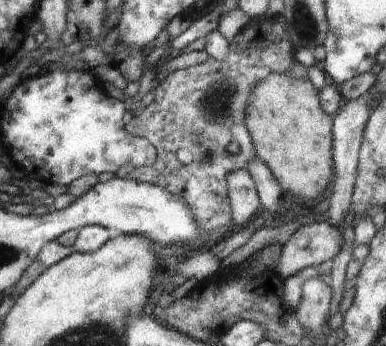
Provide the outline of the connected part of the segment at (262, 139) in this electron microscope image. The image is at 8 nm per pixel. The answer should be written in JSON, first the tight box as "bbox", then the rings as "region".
{"bbox":[245,73,333,198],"region":[[[271,73],[265,80],[254,86],[245,112],[247,115],[245,124],[250,132],[256,155],[272,170],[284,192],[288,190],[292,195],[315,198],[326,189],[333,169],[333,119],[322,109],[319,90],[309,79]]]}

